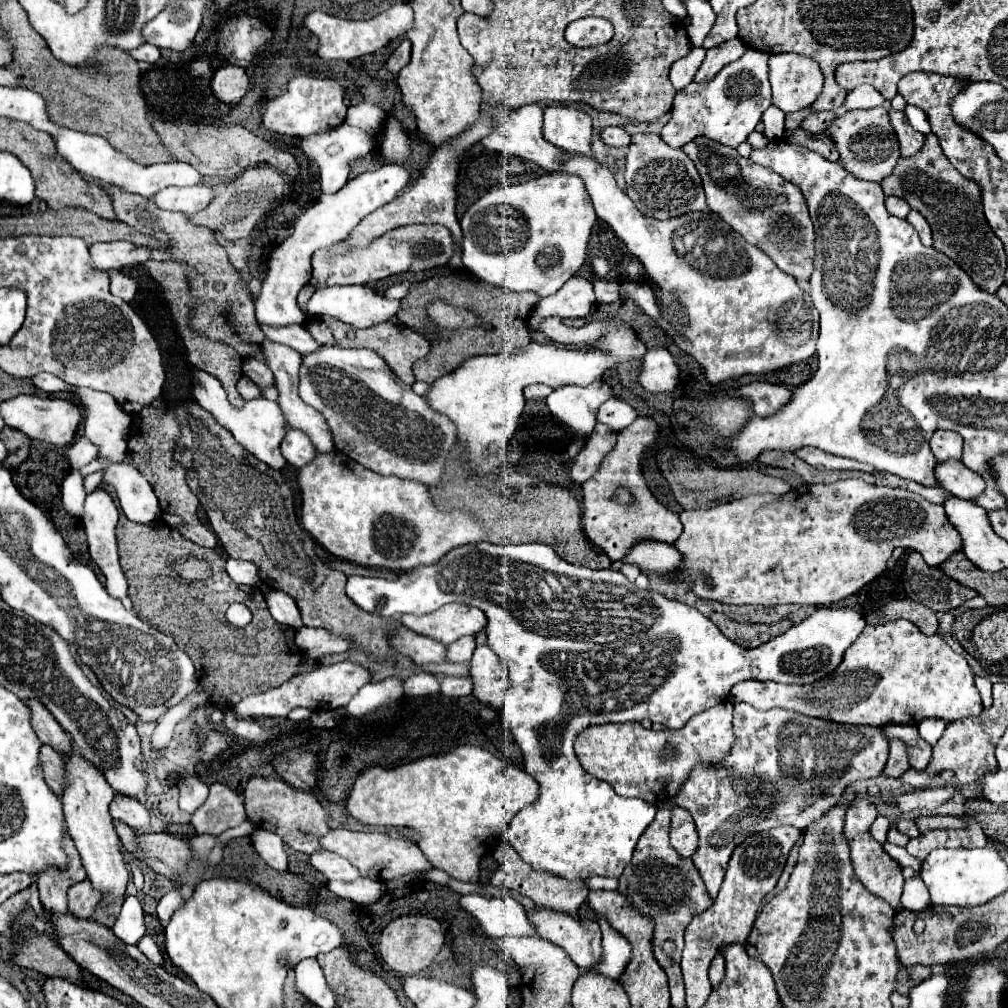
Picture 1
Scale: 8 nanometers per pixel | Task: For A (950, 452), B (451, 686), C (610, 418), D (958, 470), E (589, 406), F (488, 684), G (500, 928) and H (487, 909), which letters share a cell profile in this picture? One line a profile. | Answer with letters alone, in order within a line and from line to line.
A
B
C
D
E
F
G H

